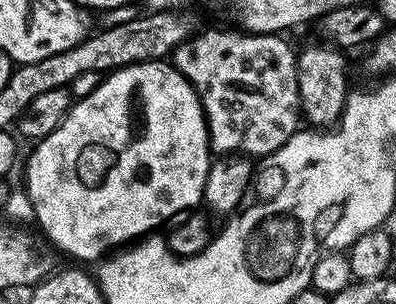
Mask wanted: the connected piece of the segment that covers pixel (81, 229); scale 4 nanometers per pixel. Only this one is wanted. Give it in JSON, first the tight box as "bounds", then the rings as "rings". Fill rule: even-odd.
{"bounds":[27,62,213,261],"rings":[[[170,62],[134,63],[128,67],[122,67],[120,71],[104,74],[100,79],[103,80],[84,99],[76,98],[72,102],[69,113],[63,118],[61,125],[57,125],[53,133],[38,140],[32,146],[35,148],[32,149],[31,156],[27,159],[27,199],[31,202],[32,209],[35,210],[35,219],[39,222],[40,229],[47,234],[48,241],[53,246],[60,247],[65,254],[72,255],[75,258],[72,260],[75,261],[83,261],[79,259],[102,260],[112,249],[122,248],[140,237],[150,236],[158,232],[155,230],[162,223],[170,224],[176,217],[198,208],[195,206],[203,203],[205,177],[209,173],[213,158],[211,144],[207,141],[207,119],[203,115],[201,101],[193,85]]]}

